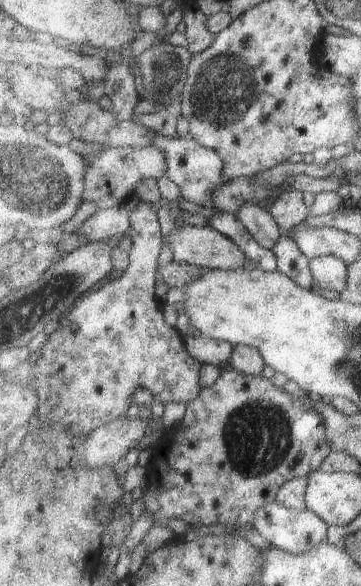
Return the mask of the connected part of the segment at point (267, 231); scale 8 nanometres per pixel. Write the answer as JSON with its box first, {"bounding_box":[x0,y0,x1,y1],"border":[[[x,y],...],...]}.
{"bounding_box":[238,203,283,250],"border":[[[246,203],[238,216],[262,247],[273,250],[280,241],[283,233],[269,209],[260,207],[256,203]]]}

